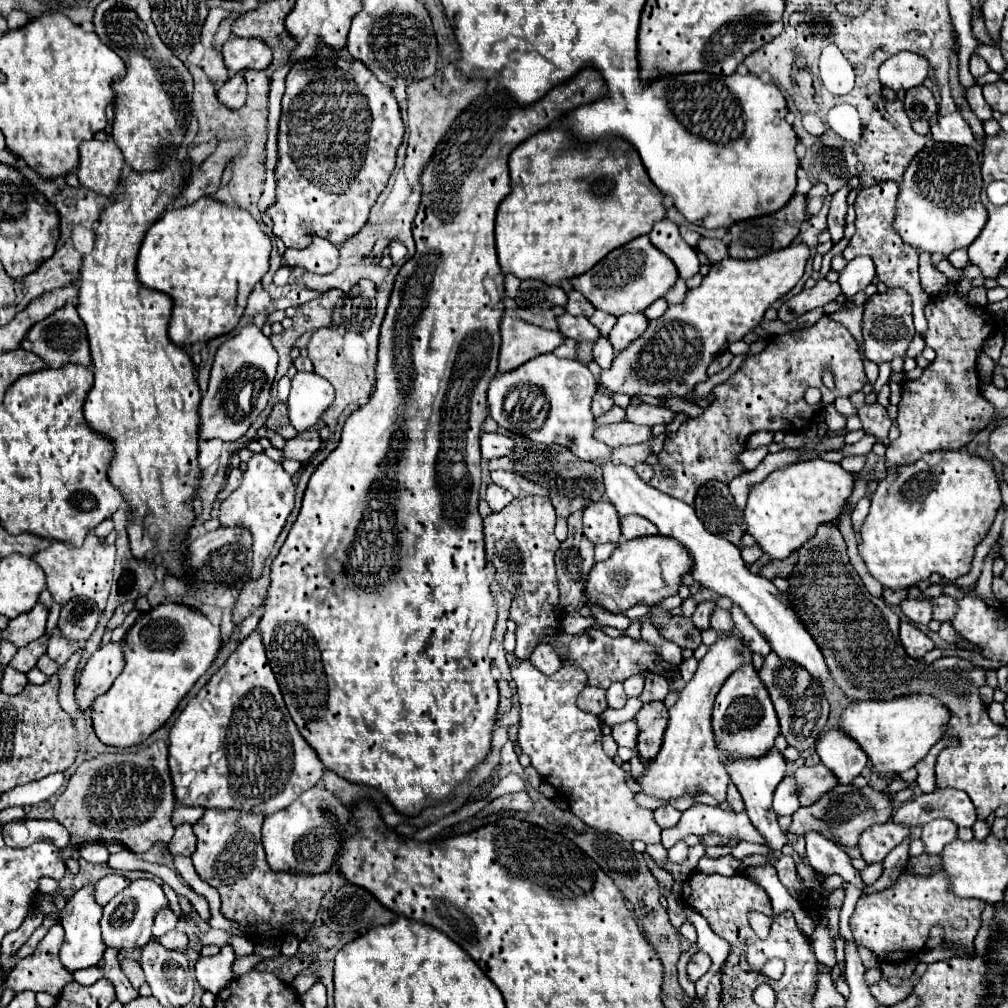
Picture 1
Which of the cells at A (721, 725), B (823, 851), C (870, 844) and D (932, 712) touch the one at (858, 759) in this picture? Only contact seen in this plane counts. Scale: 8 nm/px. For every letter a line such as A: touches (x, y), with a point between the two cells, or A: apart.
A: apart
B: apart
C: apart
D: touches (856, 741)

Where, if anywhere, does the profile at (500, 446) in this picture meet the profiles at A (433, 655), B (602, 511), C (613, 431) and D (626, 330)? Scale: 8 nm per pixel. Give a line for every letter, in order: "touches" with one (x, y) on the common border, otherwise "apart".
A: touches (479, 447)
B: apart
C: apart
D: apart

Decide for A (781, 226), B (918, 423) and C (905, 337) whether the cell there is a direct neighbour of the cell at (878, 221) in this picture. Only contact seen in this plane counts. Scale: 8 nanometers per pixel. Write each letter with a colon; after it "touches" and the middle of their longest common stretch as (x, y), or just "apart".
A: apart
B: touches (925, 317)
C: touches (911, 304)

